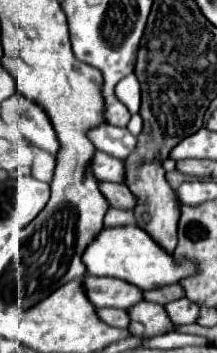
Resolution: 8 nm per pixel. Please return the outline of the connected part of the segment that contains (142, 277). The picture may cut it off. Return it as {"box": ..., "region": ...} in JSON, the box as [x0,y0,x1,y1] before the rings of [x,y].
{"box":[82,226,196,290],"region":[[[116,226],[116,228],[104,228],[98,232],[98,236],[88,244],[84,250],[82,262],[92,276],[112,276],[120,278],[124,282],[130,282],[138,286],[140,290],[148,288],[160,288],[164,284],[176,284],[184,276],[190,276],[196,272],[196,266],[190,260],[176,262],[164,248],[160,248],[144,230],[138,226]]]}

